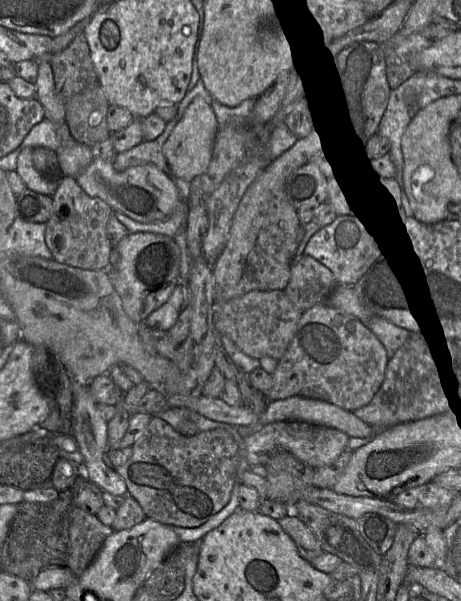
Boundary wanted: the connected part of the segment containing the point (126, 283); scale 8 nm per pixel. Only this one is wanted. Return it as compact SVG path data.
M151 232L130 233L117 247L119 259L110 277L125 313L136 323L144 322L172 296L180 279L180 249L174 238Z

